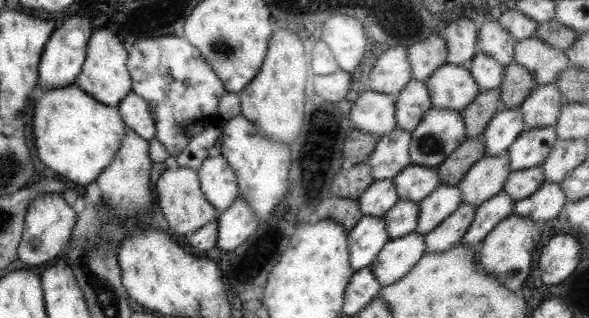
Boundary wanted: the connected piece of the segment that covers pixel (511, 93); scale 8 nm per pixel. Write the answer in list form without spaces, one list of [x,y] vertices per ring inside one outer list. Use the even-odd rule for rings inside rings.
[[[514,62],[504,66],[499,86],[501,101],[504,104],[503,109],[516,109],[521,106],[525,97],[531,93],[535,86],[532,73],[525,67]]]

